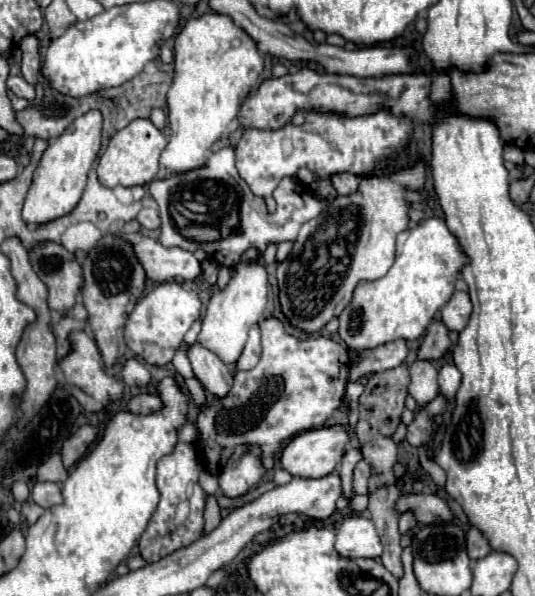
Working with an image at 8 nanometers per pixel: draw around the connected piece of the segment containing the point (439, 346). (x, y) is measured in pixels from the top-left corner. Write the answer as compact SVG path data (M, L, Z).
M432 321L426 329L424 341L418 349L418 359L426 359L426 361L434 361L440 359L450 347L450 339L448 339L448 327L442 321Z

